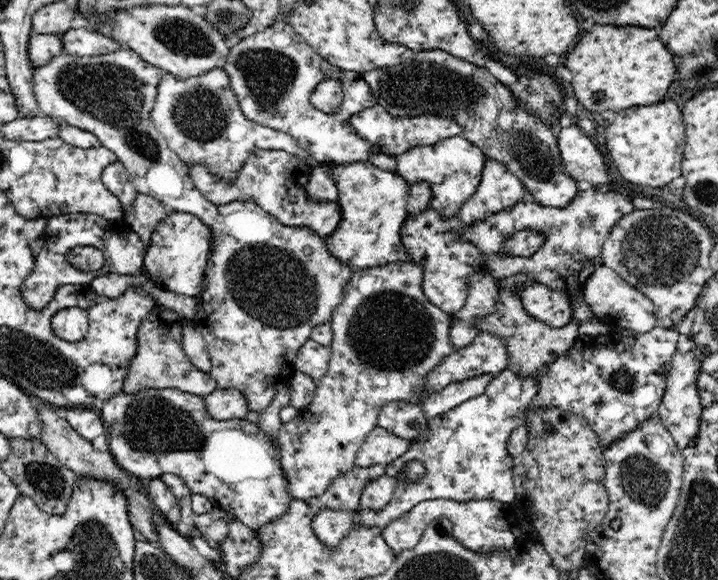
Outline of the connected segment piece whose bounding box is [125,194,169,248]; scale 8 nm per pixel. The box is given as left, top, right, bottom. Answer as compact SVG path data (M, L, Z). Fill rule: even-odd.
M138 194L134 206L130 215L126 215L126 222L130 224L130 227L140 236L144 241L144 246L151 243L151 235L154 230L154 226L164 218L168 216L169 209L154 198Z

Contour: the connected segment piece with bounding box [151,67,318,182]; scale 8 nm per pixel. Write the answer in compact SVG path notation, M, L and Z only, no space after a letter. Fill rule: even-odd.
M216 67L208 72L200 73L197 76L178 77L176 73L164 73L160 80L154 106L151 110L152 122L156 125L158 132L167 140L168 148L180 157L186 166L188 164L207 164L217 176L232 182L242 168L242 164L250 154L258 150L285 151L294 156L299 156L301 160L308 162L308 165L317 167L318 163L312 156L296 142L296 139L285 132L280 132L274 128L258 124L248 117L240 108L239 99L231 88L230 76L224 68Z

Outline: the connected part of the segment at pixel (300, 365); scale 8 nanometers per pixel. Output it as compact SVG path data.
M310 338L299 348L293 369L311 376L317 382L326 376L330 362L331 347L318 344Z

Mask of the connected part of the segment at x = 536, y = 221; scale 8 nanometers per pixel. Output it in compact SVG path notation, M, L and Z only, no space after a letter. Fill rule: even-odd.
M593 188L586 192L579 191L576 197L564 206L518 201L508 209L493 211L490 216L472 222L468 228L465 222L464 228L456 232L456 237L457 240L472 243L480 250L488 272L495 279L500 280L520 273L529 276L532 281L549 286L552 290L564 292L570 298L570 303L578 302L572 319L578 326L582 326L584 322L594 319L596 314L592 313L591 306L584 301L581 290L596 267L603 264L601 250L604 241L611 235L612 228L623 216L634 210L634 204L628 202L624 196L616 192L605 194ZM527 229L538 231L544 237L542 246L532 256L524 258L500 253L502 244L508 238ZM573 295L579 295L580 299L575 301Z

